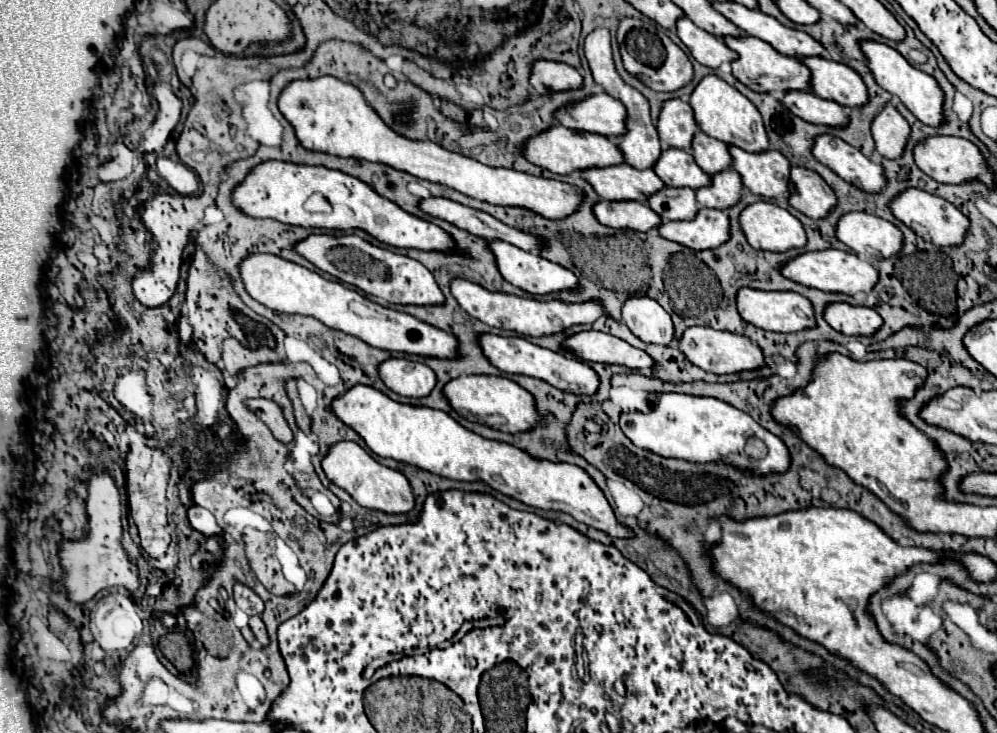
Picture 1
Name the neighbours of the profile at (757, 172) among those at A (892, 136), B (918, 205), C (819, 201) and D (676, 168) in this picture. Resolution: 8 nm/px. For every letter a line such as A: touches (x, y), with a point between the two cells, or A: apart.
A: apart
B: apart
C: touches (789, 181)
D: apart

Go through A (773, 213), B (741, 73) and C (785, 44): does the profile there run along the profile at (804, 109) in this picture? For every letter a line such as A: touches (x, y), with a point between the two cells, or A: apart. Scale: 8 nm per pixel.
A: apart
B: touches (796, 89)
C: apart

